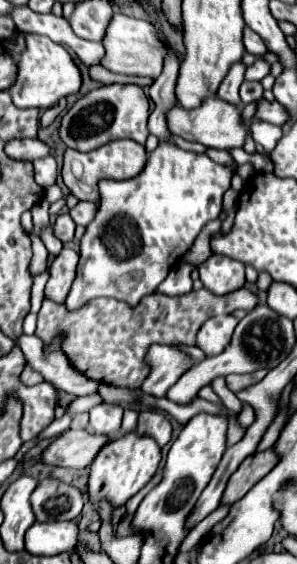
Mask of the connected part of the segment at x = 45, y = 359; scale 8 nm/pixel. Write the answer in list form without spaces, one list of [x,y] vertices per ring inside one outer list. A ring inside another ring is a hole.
[[[18,336],[16,344],[24,352],[26,360],[34,370],[38,370],[44,380],[54,384],[56,388],[72,394],[72,396],[84,396],[96,392],[98,382],[88,380],[86,376],[80,376],[74,368],[66,364],[66,358],[62,354],[46,354],[40,350],[40,340],[36,336]]]

